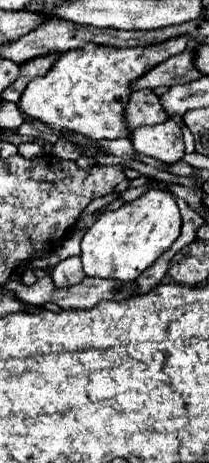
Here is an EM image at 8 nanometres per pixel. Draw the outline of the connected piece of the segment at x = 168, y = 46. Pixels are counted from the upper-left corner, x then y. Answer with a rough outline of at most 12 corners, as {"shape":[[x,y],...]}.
{"shape":[[67,51],[19,109],[95,141],[129,137],[129,79],[185,51]]}

